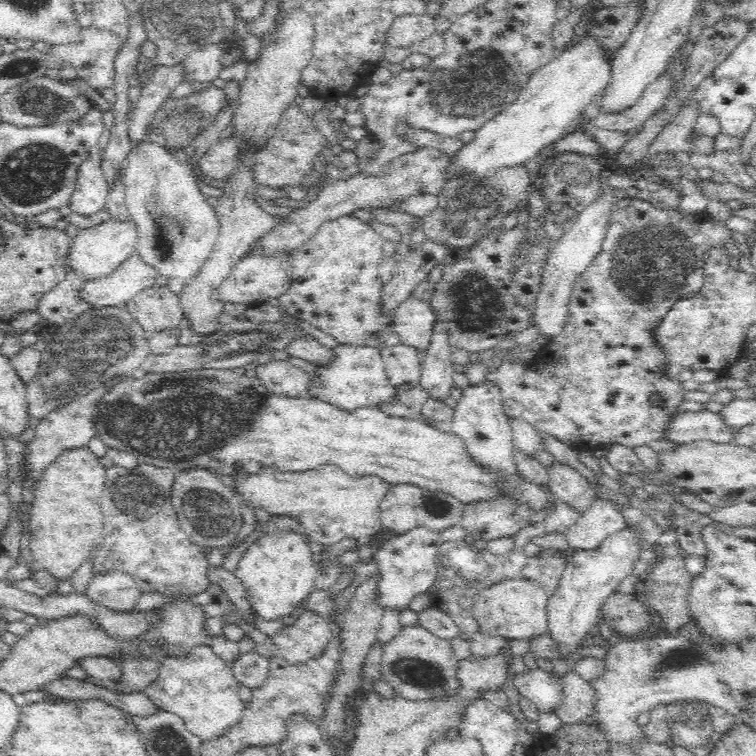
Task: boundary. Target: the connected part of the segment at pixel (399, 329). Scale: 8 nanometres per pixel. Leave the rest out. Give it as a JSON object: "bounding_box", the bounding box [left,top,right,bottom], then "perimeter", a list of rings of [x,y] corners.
{"bounding_box":[392,294,436,352],"perimeter":[[[410,294],[392,310],[392,314],[395,317],[394,330],[399,336],[399,342],[415,346],[422,352],[426,350],[436,320],[431,301],[420,300],[414,294]]]}

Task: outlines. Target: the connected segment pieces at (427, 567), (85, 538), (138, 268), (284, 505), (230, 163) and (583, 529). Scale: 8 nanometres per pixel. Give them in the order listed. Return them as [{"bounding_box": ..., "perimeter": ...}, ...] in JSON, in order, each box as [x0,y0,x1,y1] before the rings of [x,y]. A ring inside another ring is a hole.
[{"bounding_box":[372,524,444,608],"perimeter":[[[418,524],[408,532],[383,542],[373,552],[372,558],[382,573],[382,582],[378,588],[379,601],[386,608],[408,607],[408,602],[412,598],[432,588],[440,568],[438,552],[440,552],[440,546],[444,544],[441,532],[442,530]]]},{"bounding_box":[29,447,104,580],"perimeter":[[[77,447],[66,450],[50,462],[48,468],[38,475],[34,482],[34,500],[30,504],[29,547],[34,558],[36,569],[43,570],[55,580],[68,580],[90,559],[92,550],[102,542],[102,510],[100,510],[100,494],[104,488],[104,466],[98,456],[90,452],[88,447]]]},{"bounding_box":[83,253,159,307],"perimeter":[[[134,253],[110,274],[90,279],[83,297],[98,307],[123,306],[144,289],[156,285],[158,278],[159,272]]]},{"bounding_box":[221,464,391,545],"perimeter":[[[268,464],[254,472],[241,471],[221,478],[253,513],[265,510],[272,517],[296,519],[312,541],[323,545],[333,545],[344,539],[365,541],[374,537],[382,529],[379,502],[391,486],[376,477],[349,476],[332,464],[305,472],[284,471]]]},{"bounding_box":[198,136,236,180],"perimeter":[[[232,136],[209,146],[198,159],[198,168],[214,180],[225,180],[236,166],[236,141]]]},{"bounding_box":[565,496,625,550],"perimeter":[[[598,496],[583,512],[582,518],[566,530],[565,538],[571,550],[592,550],[612,532],[625,526],[615,502]]]}]

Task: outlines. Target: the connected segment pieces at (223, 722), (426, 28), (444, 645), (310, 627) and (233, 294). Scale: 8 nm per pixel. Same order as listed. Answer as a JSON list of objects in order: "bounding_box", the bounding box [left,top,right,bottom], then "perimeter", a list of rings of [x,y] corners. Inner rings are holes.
[{"bounding_box":[132,643,246,740],"perimeter":[[[197,643],[188,647],[181,654],[167,654],[159,670],[158,678],[144,689],[132,690],[148,697],[157,707],[179,714],[184,720],[188,730],[198,735],[202,740],[216,738],[235,726],[242,716],[243,707],[246,705],[238,696],[238,681],[232,674],[230,665],[218,654],[212,651],[208,643]]]},{"bounding_box":[387,13,435,48],"perimeter":[[[427,13],[398,16],[390,26],[387,45],[409,48],[414,42],[428,38],[435,33],[435,19]]]},{"bounding_box":[380,624,458,698],"perimeter":[[[419,624],[403,626],[392,640],[384,643],[380,674],[389,682],[393,692],[404,698],[432,698],[438,694],[452,694],[456,688],[458,658],[450,640],[432,634]]]},{"bounding_box":[271,611,330,664],"perimeter":[[[303,611],[293,624],[282,627],[271,639],[276,653],[290,664],[300,664],[324,650],[330,639],[330,629],[321,614]]]},{"bounding_box":[216,254,289,306],"perimeter":[[[280,254],[276,257],[244,257],[232,267],[230,274],[216,286],[216,300],[225,304],[247,304],[251,306],[260,300],[277,301],[280,294],[284,294],[288,287],[288,257],[289,254]]]}]

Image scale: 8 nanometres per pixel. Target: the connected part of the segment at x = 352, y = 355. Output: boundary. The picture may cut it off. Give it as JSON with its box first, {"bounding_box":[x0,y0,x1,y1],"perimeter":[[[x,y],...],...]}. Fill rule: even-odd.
{"bounding_box":[305,342,402,413],"perimeter":[[[342,342],[342,343],[338,343],[337,346],[328,348],[328,352],[329,352],[328,359],[326,359],[325,362],[314,363],[314,365],[316,365],[316,374],[314,374],[314,376],[309,376],[309,374],[305,372],[305,376],[308,377],[308,382],[305,383],[306,396],[327,402],[329,405],[332,405],[332,407],[336,409],[340,409],[340,411],[344,411],[345,413],[354,413],[356,409],[359,409],[362,407],[378,407],[379,408],[379,406],[391,405],[391,404],[394,404],[394,402],[399,401],[402,387],[398,387],[394,383],[391,382],[391,379],[389,378],[386,367],[385,367],[384,359],[382,359],[381,357],[380,350],[378,350],[377,348],[372,348],[372,347],[356,346],[355,344],[352,344],[350,342]]]}

